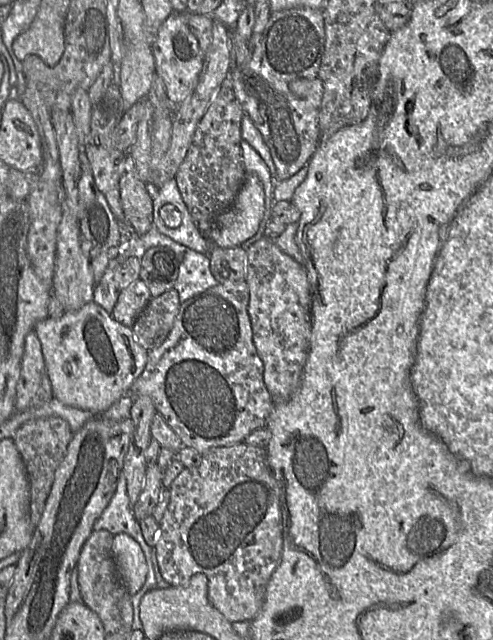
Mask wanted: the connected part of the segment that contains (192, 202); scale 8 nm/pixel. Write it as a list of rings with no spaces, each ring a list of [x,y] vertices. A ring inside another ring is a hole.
[[[230,78],[225,79],[207,108],[204,116],[199,121],[194,132],[187,154],[175,176],[178,189],[186,204],[188,211],[198,227],[207,231],[210,222],[218,215],[229,210],[240,192],[247,175],[241,148],[241,121],[244,111],[241,108],[230,85]]]

